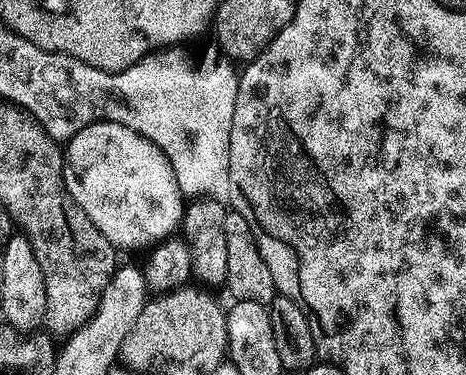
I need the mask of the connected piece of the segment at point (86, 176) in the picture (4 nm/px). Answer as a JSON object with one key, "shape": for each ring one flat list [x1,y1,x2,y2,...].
{"shape":[[97,121,84,127,67,145,67,158,64,159,64,181,72,199,96,223,100,235,112,243,115,250,143,249,161,244,179,232,184,212,184,194,178,186,178,177,172,171,172,163,144,135,111,121]]}

